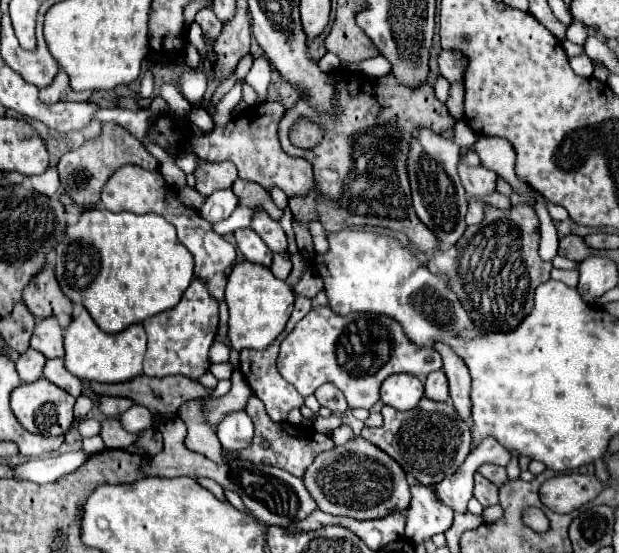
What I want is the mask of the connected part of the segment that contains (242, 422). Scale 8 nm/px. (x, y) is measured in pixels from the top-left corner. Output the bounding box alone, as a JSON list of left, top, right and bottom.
[218,412,254,452]

